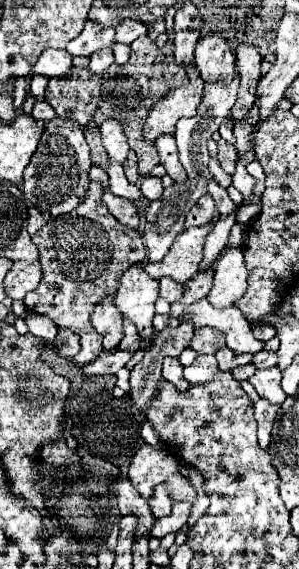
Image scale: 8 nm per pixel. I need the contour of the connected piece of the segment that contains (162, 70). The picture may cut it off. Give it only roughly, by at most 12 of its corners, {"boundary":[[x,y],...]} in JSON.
{"boundary":[[148,36],[102,74],[50,78],[46,102],[86,126],[118,118],[142,128],[156,100],[188,84]]}

